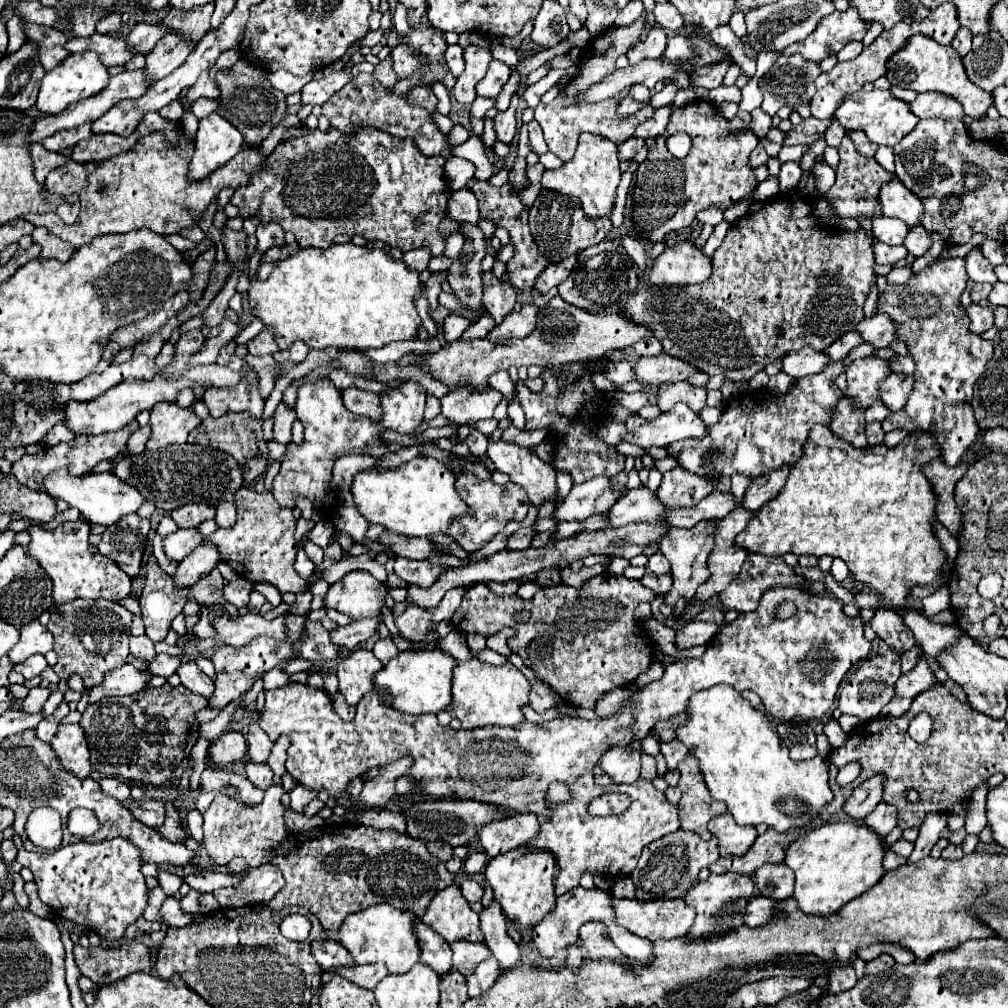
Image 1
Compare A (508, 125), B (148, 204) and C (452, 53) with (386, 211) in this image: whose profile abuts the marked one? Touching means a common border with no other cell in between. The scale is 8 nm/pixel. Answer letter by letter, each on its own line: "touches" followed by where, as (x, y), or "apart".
A: apart
B: touches (254, 173)
C: apart

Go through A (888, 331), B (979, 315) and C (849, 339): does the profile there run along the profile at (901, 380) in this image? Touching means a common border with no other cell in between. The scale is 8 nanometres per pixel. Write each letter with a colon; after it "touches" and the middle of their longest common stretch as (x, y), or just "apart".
A: apart
B: apart
C: apart

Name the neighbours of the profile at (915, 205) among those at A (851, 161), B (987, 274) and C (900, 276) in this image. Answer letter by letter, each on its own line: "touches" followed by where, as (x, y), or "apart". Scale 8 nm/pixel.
A: touches (879, 195)
B: apart
C: apart

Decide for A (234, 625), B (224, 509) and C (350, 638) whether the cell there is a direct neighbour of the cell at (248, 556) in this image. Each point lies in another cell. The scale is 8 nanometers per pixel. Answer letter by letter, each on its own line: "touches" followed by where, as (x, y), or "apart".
A: apart
B: touches (236, 517)
C: apart

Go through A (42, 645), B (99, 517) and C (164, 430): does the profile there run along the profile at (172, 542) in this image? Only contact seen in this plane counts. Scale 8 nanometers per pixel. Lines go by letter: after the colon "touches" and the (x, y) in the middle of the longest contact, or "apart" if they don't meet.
A: apart
B: apart
C: apart

